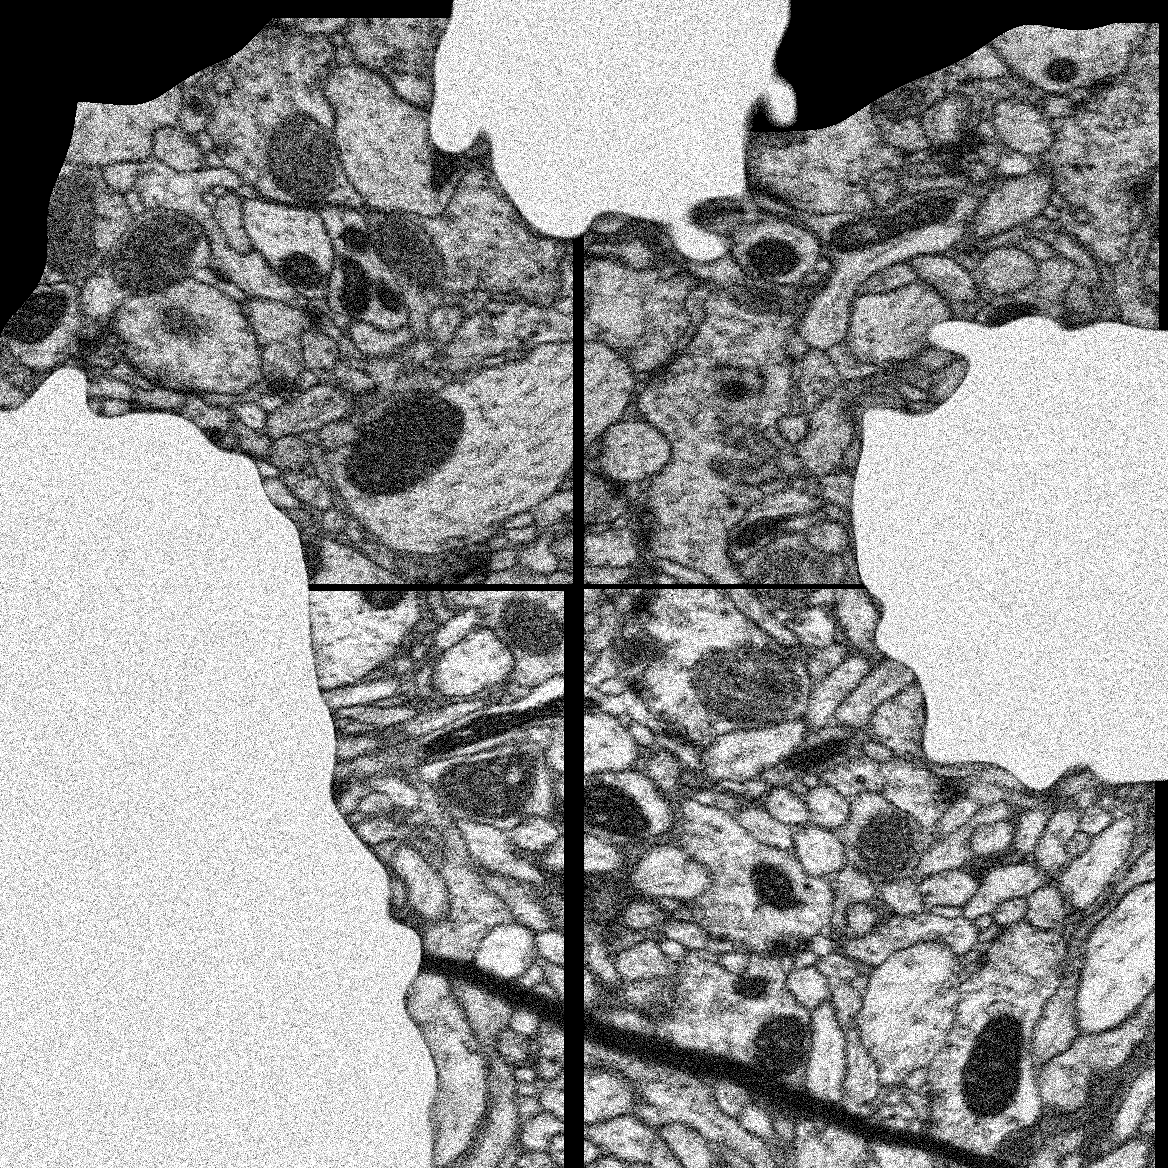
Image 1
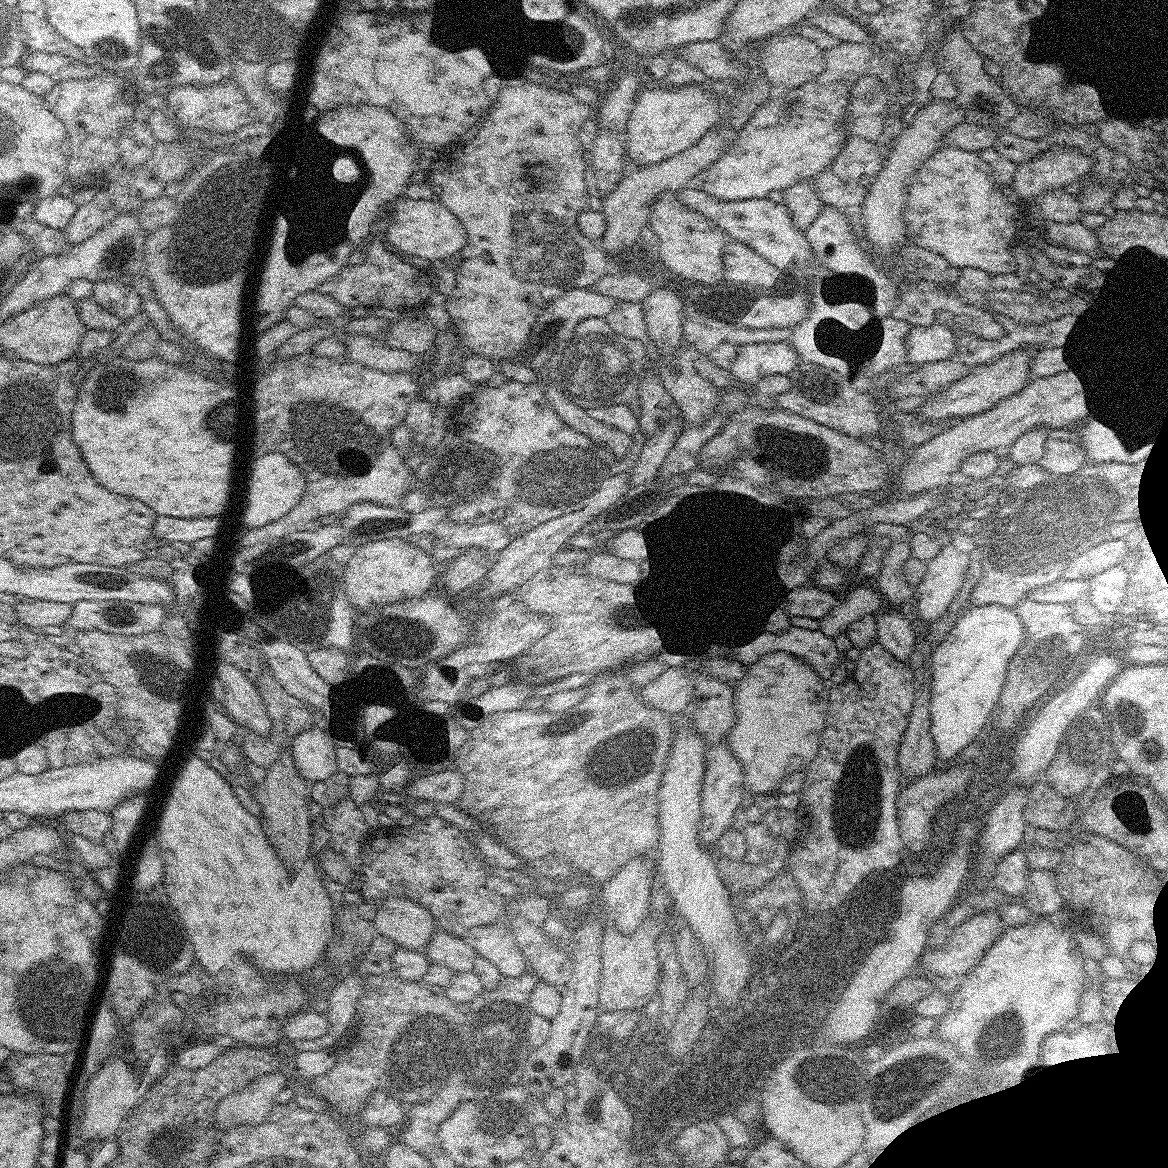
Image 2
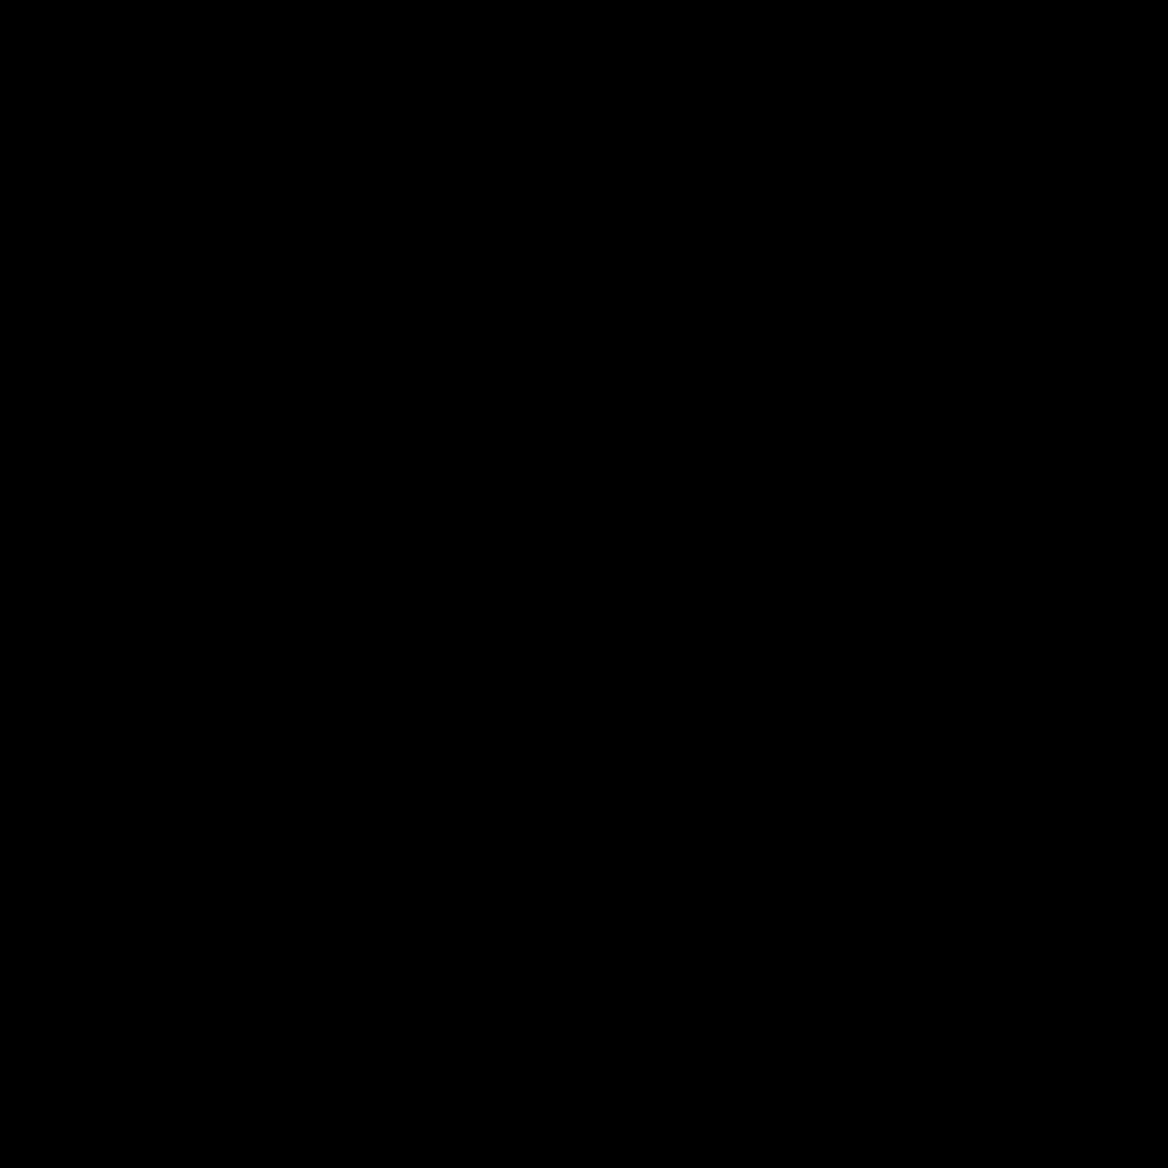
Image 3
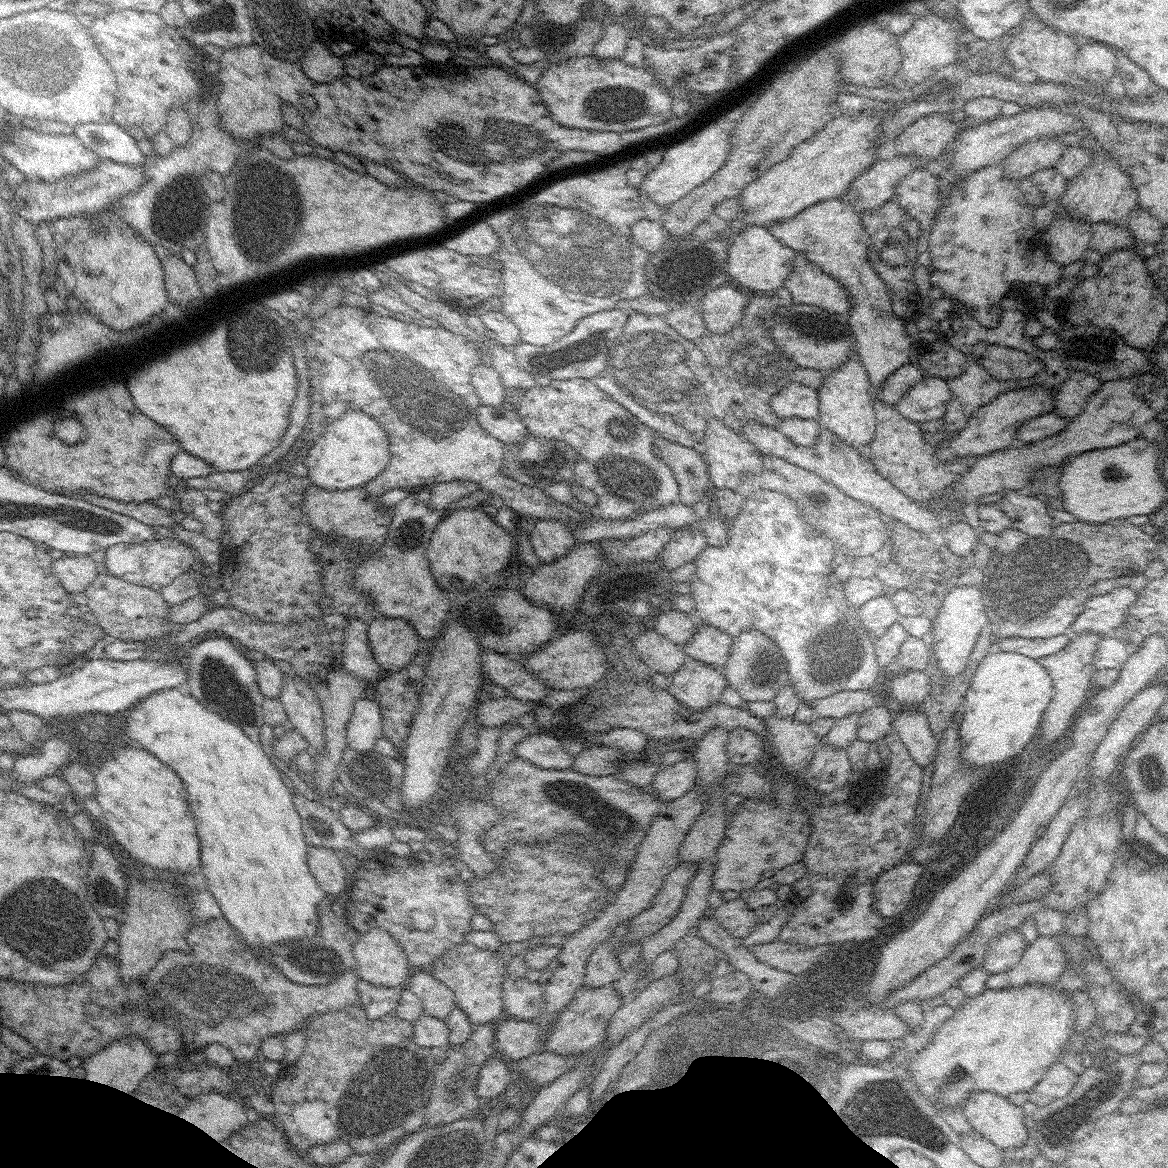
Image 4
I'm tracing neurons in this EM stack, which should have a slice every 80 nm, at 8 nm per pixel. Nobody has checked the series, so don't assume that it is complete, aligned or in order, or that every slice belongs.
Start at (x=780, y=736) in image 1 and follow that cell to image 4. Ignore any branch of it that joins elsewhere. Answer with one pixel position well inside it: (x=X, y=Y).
(x=561, y=585)

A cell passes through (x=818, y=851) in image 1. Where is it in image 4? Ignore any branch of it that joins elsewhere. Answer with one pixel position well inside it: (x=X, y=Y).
(x=701, y=689)

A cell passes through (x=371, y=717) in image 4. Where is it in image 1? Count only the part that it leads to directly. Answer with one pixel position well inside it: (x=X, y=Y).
(x=506, y=952)

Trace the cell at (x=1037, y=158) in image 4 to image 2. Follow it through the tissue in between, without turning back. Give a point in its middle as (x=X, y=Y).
(x=969, y=137)

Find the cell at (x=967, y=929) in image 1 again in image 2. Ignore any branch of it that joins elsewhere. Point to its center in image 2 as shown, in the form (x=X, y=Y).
(x=813, y=647)

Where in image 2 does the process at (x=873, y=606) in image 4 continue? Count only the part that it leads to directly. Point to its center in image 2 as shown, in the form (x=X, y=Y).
(x=846, y=554)

